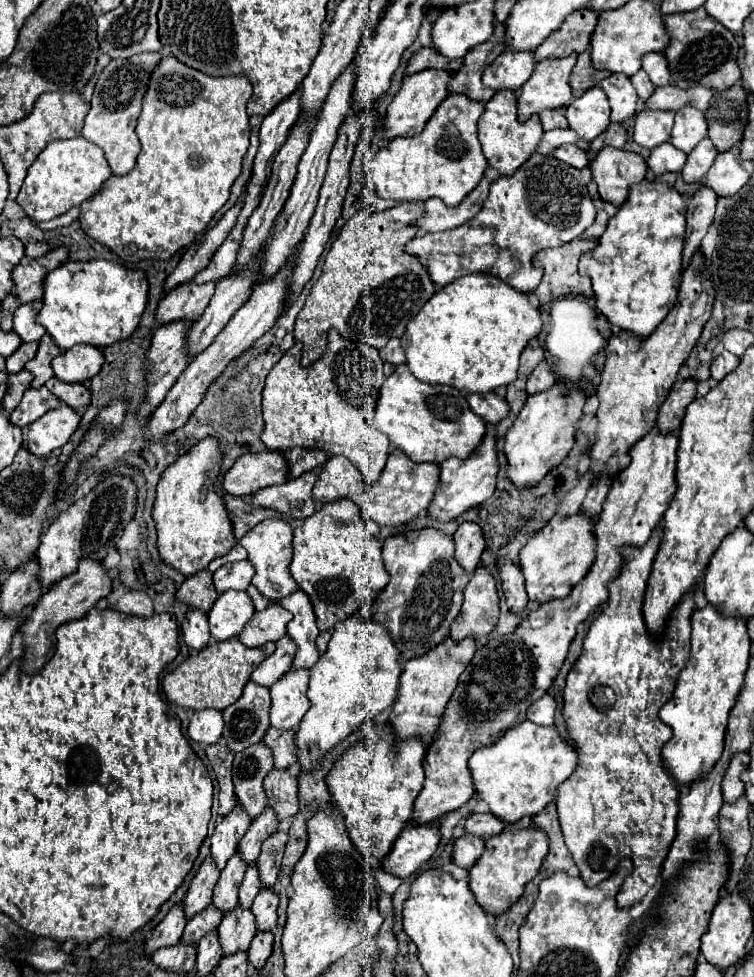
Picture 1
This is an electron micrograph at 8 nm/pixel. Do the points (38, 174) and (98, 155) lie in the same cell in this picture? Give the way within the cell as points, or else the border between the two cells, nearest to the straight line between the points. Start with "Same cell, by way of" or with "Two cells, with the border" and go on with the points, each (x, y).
Same cell, by way of (46, 189), (52, 183), (81, 174)

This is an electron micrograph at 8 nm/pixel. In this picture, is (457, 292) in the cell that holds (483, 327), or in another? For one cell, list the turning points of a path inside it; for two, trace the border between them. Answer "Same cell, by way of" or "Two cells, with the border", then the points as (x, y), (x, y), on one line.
Same cell, by way of (460, 315)

